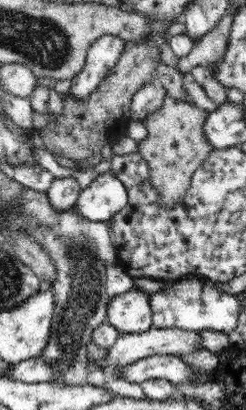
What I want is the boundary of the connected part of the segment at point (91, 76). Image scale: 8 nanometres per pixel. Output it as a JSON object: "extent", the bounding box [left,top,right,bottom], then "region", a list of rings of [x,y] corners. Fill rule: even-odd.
{"extent":[70,35,125,101],"region":[[[103,35],[93,41],[87,49],[81,73],[72,77],[70,95],[78,101],[85,101],[99,87],[105,76],[109,75],[119,56],[124,52],[125,43],[114,35]]]}

